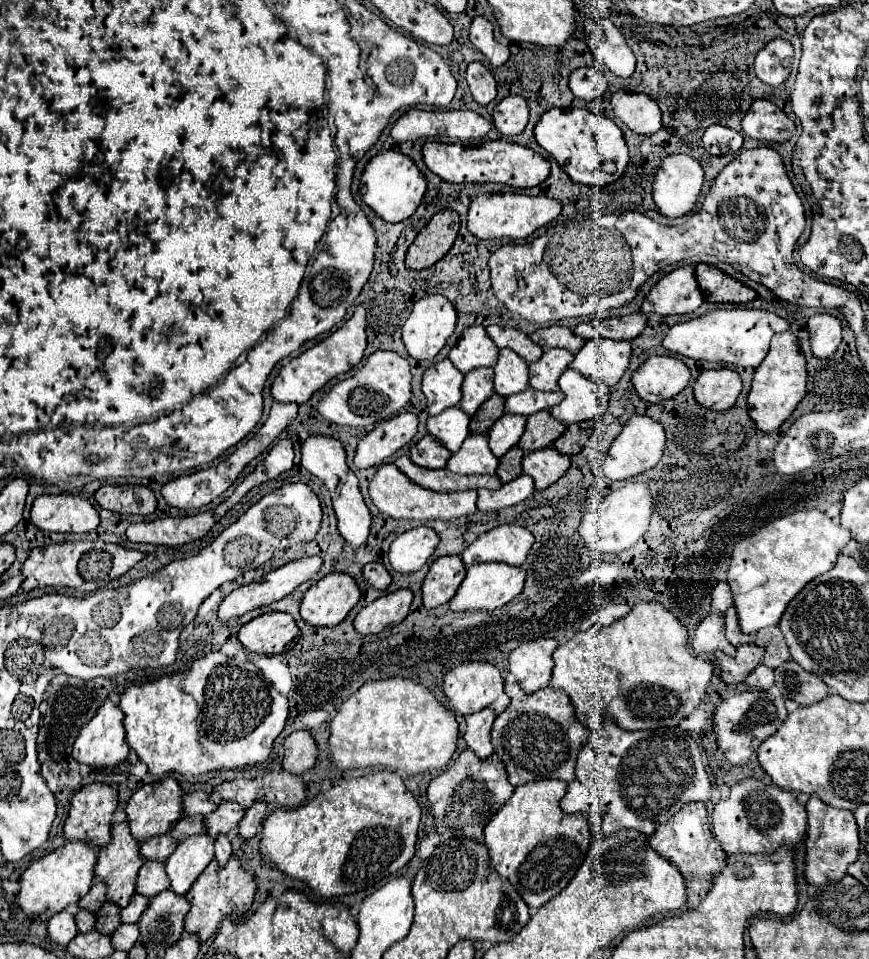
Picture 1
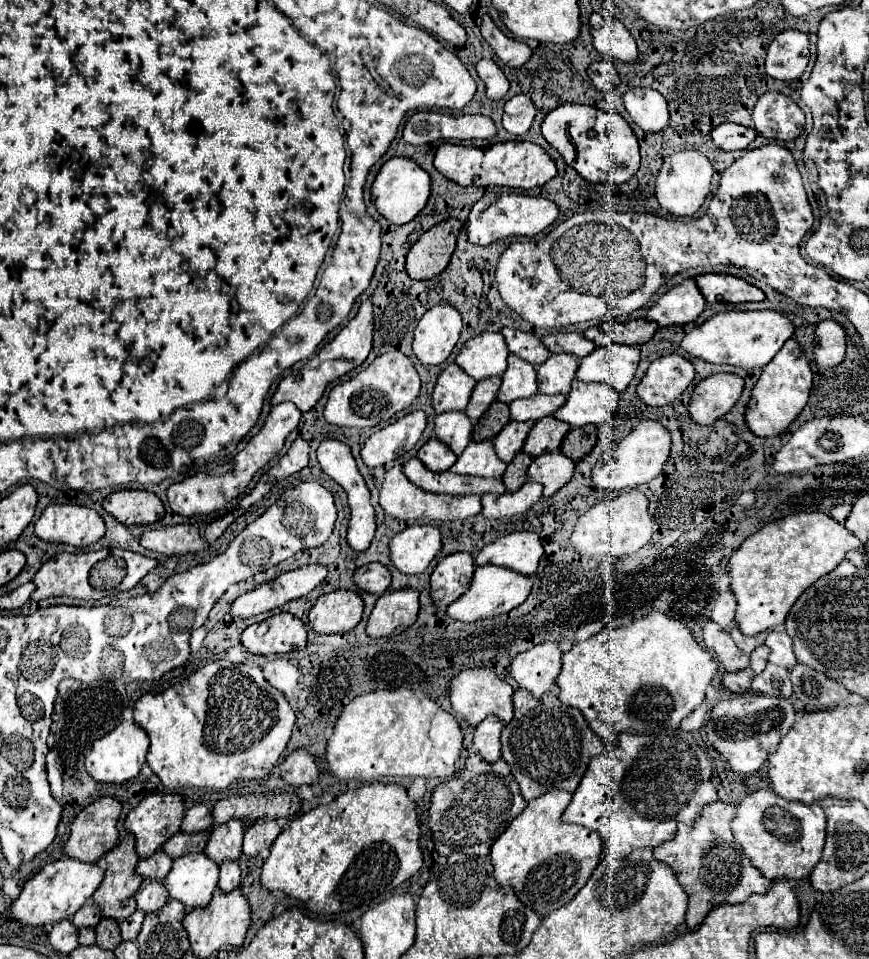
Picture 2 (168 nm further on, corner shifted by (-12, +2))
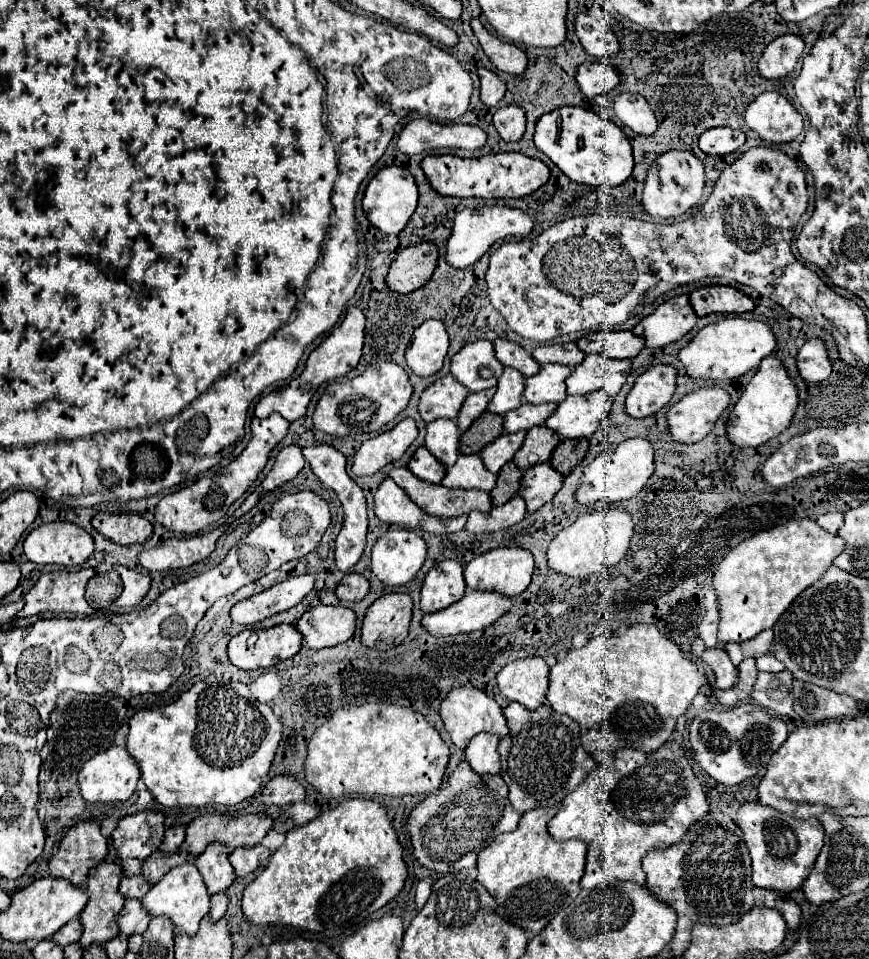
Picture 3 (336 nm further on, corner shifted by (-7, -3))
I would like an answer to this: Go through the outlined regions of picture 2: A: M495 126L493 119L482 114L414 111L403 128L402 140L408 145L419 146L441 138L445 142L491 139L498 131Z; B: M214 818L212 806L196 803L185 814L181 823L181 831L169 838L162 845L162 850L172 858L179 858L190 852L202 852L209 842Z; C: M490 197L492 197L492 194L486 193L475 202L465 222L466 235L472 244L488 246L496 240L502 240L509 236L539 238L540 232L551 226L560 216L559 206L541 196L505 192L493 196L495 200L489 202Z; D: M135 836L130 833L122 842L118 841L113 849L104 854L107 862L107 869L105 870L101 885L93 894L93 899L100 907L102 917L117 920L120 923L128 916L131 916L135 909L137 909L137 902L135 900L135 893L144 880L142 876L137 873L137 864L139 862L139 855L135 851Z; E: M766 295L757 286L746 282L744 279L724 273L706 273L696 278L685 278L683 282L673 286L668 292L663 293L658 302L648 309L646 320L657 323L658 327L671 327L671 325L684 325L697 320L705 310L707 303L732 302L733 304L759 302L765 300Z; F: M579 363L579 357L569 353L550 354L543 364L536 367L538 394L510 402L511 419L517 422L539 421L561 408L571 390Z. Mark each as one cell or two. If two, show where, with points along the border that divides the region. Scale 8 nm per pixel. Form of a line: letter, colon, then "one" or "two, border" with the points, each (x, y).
A: one
B: two, border (209, 830), (195, 831), (181, 831)
C: one
D: one
E: two, border (696, 278), (696, 285), (706, 303)
F: two, border (538, 393), (560, 393), (565, 397)

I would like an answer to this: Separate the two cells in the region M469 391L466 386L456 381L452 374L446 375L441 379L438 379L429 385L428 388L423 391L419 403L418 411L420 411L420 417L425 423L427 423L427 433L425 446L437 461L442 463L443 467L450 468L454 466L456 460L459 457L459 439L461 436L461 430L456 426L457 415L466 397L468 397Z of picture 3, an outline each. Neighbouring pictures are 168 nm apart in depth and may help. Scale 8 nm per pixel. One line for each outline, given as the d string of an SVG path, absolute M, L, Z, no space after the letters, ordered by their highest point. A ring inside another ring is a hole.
M452 374L446 375L429 385L423 391L418 411L425 423L444 418L457 421L457 415L469 391L466 386L456 381Z
M436 419L427 423L425 446L443 467L454 466L459 457L459 439L461 430L455 421L450 419Z

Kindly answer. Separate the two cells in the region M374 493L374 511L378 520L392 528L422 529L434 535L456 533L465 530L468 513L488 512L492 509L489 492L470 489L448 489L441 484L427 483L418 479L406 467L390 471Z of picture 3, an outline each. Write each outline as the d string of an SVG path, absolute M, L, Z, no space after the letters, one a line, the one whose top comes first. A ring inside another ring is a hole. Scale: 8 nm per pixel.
M408 466L392 469L389 476L424 513L430 516L468 516L471 511L488 512L493 506L489 492L448 489L441 484L427 483L413 475Z
M390 476L381 481L374 493L374 511L378 520L392 528L422 529L434 535L465 530L467 516L438 518L424 513Z

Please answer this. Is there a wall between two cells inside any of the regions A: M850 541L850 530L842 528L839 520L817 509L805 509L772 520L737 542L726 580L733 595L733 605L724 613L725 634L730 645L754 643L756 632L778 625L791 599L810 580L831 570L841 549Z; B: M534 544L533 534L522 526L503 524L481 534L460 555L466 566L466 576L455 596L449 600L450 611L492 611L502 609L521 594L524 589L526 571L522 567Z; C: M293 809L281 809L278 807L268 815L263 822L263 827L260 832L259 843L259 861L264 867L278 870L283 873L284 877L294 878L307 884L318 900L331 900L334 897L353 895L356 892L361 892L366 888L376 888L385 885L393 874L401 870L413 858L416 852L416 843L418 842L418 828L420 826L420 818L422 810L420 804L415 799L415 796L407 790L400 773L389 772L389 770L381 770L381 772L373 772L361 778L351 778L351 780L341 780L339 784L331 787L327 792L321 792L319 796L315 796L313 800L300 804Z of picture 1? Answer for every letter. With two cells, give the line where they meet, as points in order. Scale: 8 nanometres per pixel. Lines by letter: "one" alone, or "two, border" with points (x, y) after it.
A: two, border (733, 604), (738, 628), (743, 633), (748, 633), (752, 636)
B: two, border (466, 567), (488, 561), (498, 561), (521, 567)
C: one

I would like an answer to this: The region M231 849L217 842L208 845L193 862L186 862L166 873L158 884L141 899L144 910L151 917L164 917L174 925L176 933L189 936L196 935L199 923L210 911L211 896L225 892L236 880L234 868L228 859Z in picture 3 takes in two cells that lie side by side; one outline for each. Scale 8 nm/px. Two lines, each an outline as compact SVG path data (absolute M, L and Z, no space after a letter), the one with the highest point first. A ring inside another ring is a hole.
M214 842L193 860L210 896L227 891L236 880L234 868L228 859L230 853L227 845Z
M186 862L166 873L158 884L151 886L150 891L141 899L141 903L150 918L168 918L176 933L193 936L199 929L200 921L210 911L210 900L211 896L208 895L198 868L193 862Z

